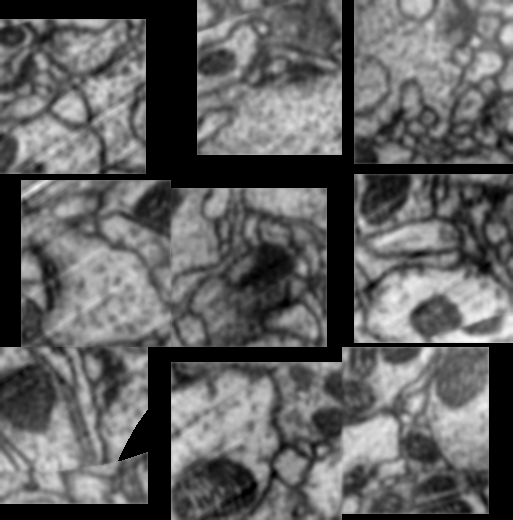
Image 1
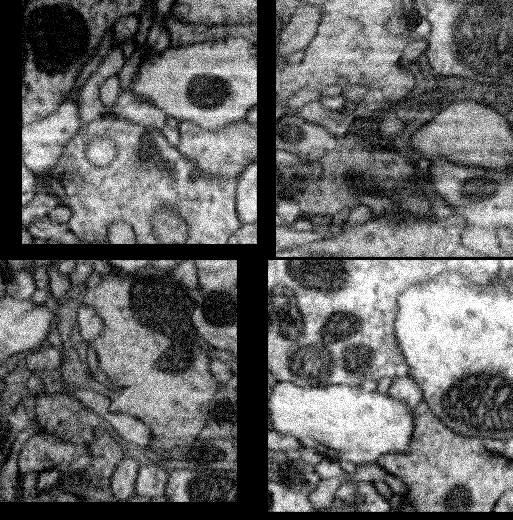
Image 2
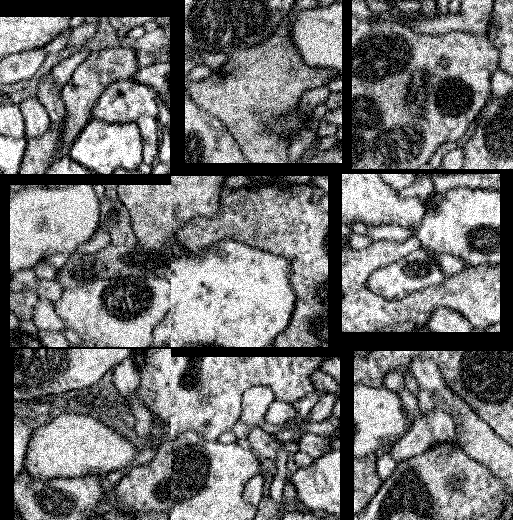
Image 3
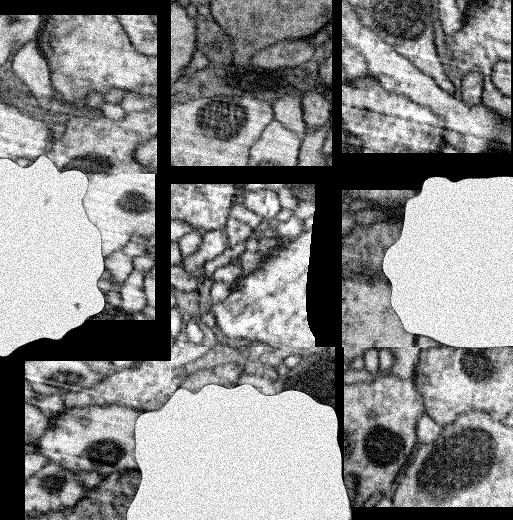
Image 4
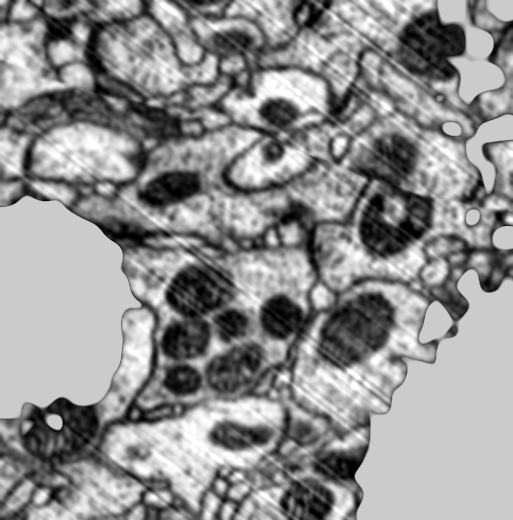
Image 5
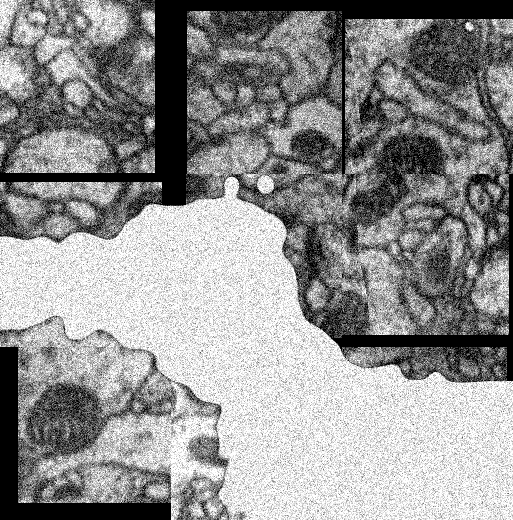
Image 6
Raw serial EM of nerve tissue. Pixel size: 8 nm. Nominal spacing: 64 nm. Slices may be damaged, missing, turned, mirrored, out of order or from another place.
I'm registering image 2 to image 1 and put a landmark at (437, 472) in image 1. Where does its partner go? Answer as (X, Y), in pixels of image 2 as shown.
(209, 442)

